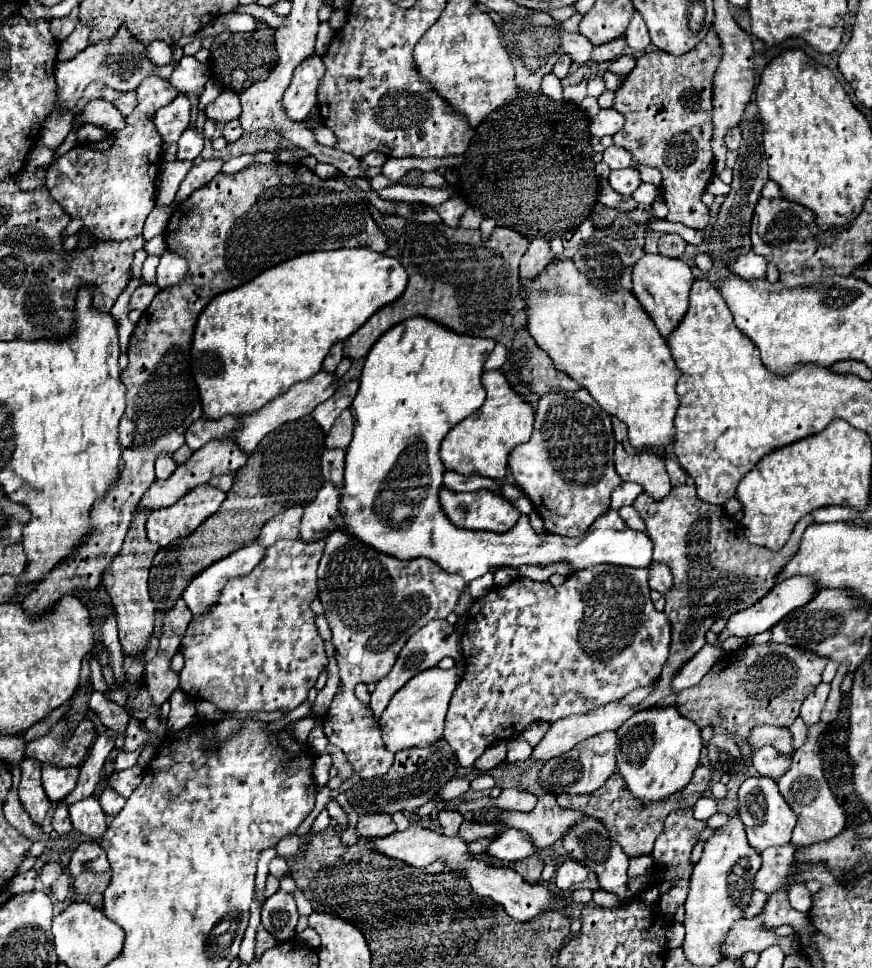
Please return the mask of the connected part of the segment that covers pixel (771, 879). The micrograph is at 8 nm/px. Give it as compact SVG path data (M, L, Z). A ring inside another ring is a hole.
M792 843L784 847L768 847L762 851L762 867L756 873L754 887L772 893L778 889L784 889L788 885L792 867L796 863L796 847Z

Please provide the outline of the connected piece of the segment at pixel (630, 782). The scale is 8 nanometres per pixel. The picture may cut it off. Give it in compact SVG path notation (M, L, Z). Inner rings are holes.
M674 705L652 707L638 711L616 731L618 735L618 773L624 777L626 787L640 801L660 801L680 791L698 767L702 749L700 727L678 713Z

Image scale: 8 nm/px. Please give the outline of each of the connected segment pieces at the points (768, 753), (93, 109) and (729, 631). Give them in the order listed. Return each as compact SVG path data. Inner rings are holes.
M764 745L752 753L752 765L760 775L778 779L790 767L790 757L780 757L772 745Z
M104 99L88 101L78 117L86 123L94 123L96 127L104 131L114 131L114 129L124 127L124 117L118 113L118 109L112 103Z
M792 577L792 579L786 579L786 581L778 583L776 587L772 587L772 591L770 591L764 599L760 599L760 603L754 603L752 607L748 607L748 609L744 609L744 611L738 611L736 615L728 617L724 631L718 633L718 639L716 639L712 645L722 649L722 643L724 643L726 639L730 639L730 637L740 637L740 639L744 639L744 637L750 637L750 635L768 631L768 629L770 629L772 625L776 625L784 615L788 615L790 611L794 611L794 609L802 607L804 603L808 603L808 599L812 599L814 593L816 593L816 591L814 591L810 579L806 579L806 577Z

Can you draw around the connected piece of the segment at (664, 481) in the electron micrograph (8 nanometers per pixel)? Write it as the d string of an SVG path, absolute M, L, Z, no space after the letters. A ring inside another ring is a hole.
M618 443L614 449L614 465L622 481L636 481L654 499L664 499L672 485L664 461L654 453L626 453Z

